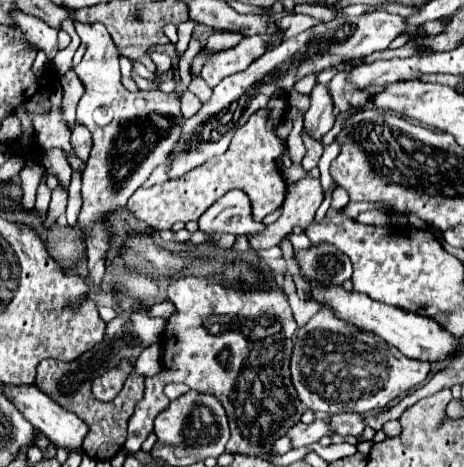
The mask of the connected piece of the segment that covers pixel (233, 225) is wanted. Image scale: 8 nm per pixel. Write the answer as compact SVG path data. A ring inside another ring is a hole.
M230 190L220 200L216 200L202 216L200 216L200 230L222 236L222 234L254 234L262 232L266 224L254 222L252 210L250 210L250 198L238 200L238 192L242 190Z

